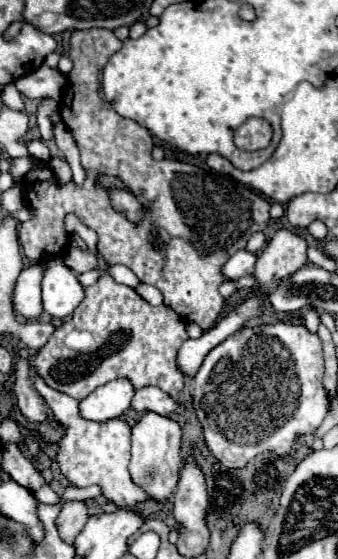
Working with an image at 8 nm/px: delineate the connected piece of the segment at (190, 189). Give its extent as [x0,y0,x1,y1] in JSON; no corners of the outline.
[18,29,270,331]

